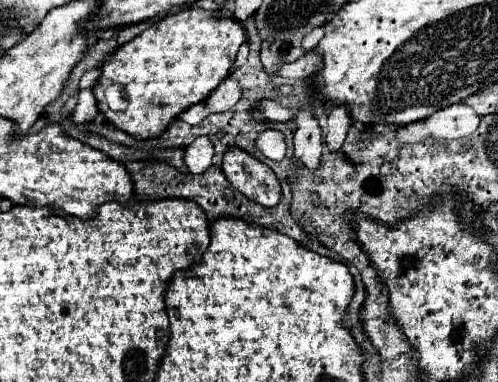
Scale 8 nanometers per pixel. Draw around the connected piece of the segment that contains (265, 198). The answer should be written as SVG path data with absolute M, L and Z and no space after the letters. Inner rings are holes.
M237 147L227 149L221 169L231 185L255 203L261 203L265 207L273 207L279 203L281 187L275 173L247 151Z

